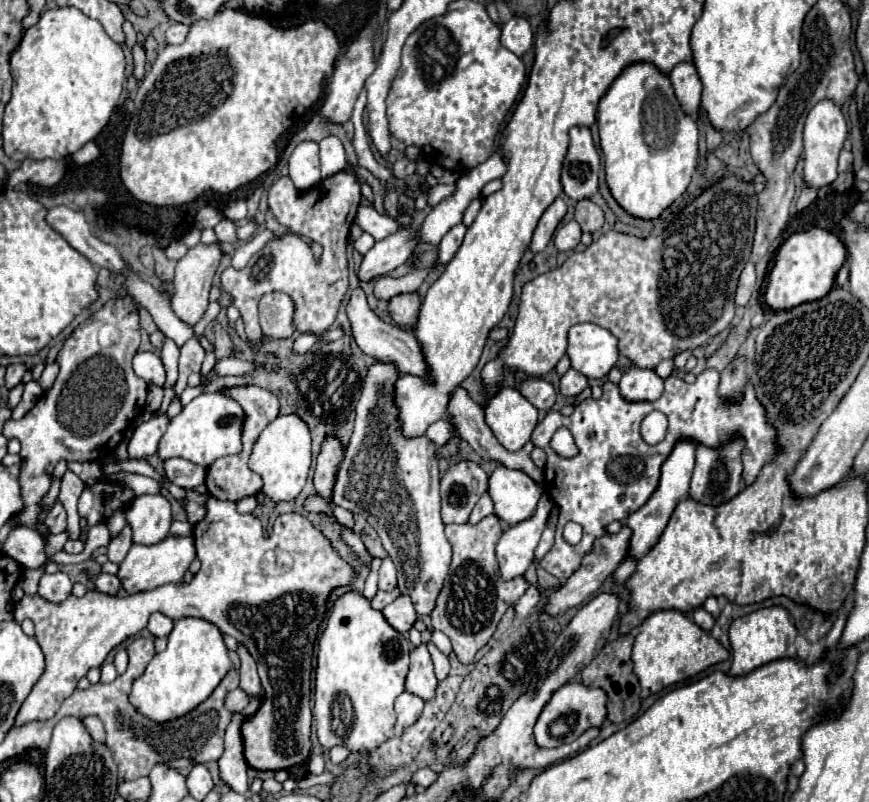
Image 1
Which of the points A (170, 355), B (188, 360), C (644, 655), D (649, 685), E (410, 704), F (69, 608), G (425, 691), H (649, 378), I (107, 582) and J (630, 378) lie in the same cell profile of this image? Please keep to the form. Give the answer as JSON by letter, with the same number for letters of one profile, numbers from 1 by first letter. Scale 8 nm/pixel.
{"A":1,"B":2,"C":3,"D":3,"E":4,"F":5,"G":6,"H":7,"I":8,"J":7}

